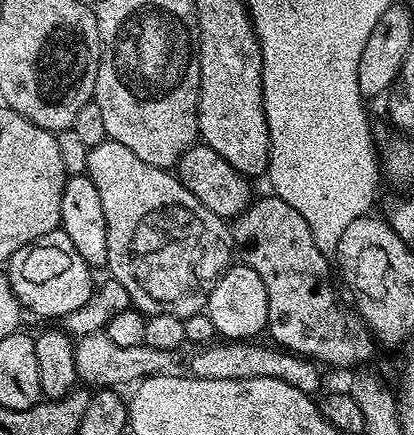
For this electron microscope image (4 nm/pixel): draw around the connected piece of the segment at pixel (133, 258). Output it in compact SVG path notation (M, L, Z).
M106 140L88 153L87 173L99 191L99 200L103 200L103 216L107 220L107 270L127 288L132 309L146 316L170 314L182 320L202 313L208 307L211 288L215 288L231 265L231 230L226 219L215 216L211 208L203 208L203 204L187 192L176 173L139 160L139 156L135 156L131 148L123 148L123 144Z

